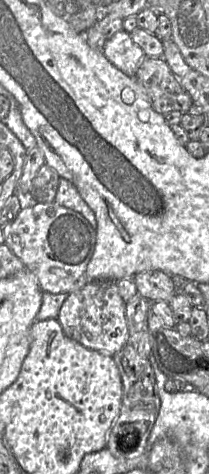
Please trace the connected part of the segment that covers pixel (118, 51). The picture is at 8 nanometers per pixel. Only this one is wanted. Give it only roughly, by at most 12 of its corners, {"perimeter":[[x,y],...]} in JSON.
{"perimeter":[[130,33],[108,39],[103,55],[125,75],[146,57]]}

